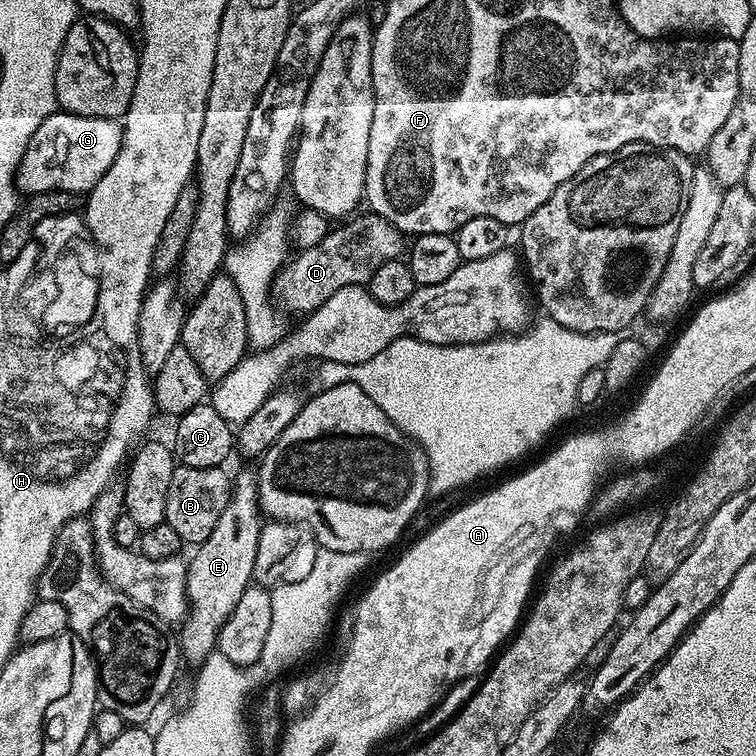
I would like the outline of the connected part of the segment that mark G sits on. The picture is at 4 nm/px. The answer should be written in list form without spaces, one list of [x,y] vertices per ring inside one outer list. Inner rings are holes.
[[[57,110],[34,130],[34,138],[26,146],[16,167],[16,187],[21,193],[74,192],[87,194],[110,170],[122,146],[124,128],[111,116],[75,116],[73,112]]]

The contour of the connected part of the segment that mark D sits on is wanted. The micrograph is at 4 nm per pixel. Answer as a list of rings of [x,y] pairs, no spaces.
[[[375,214],[360,215],[345,219],[341,223],[344,225],[341,228],[333,227],[328,236],[322,238],[322,242],[318,242],[318,246],[299,249],[295,253],[297,256],[293,255],[285,263],[283,269],[276,273],[270,289],[277,305],[285,304],[290,311],[301,312],[300,314],[312,312],[318,306],[322,306],[322,302],[334,290],[357,283],[356,268],[377,268],[382,262],[397,259],[405,251],[405,233],[386,222],[386,218]]]

